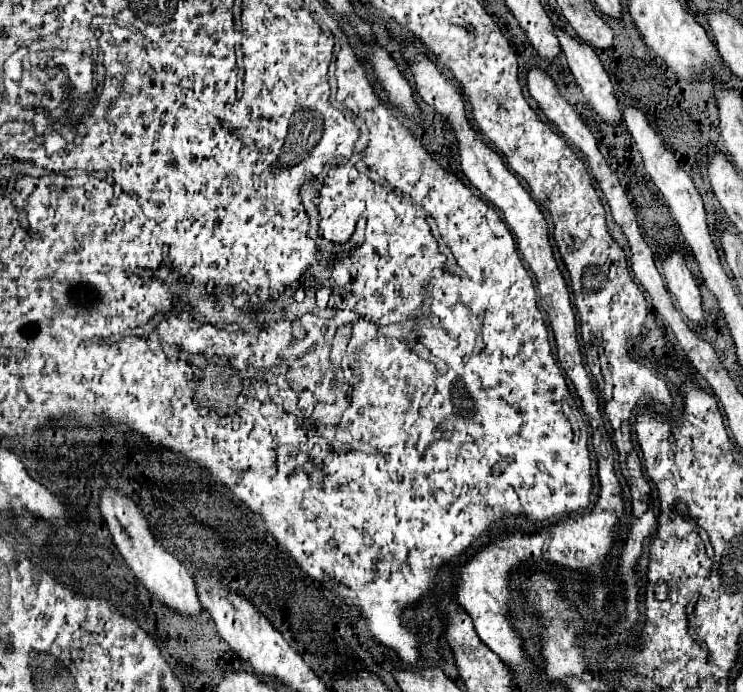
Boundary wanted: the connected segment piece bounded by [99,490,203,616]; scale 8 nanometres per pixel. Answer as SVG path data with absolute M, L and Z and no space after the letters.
M105 490L99 500L99 510L101 510L101 516L105 518L105 524L113 536L113 540L115 540L117 550L121 552L121 556L125 558L127 566L133 570L137 580L141 580L159 602L169 606L169 610L175 610L179 614L189 614L189 616L199 614L203 608L197 600L197 592L195 592L195 584L193 584L191 574L185 570L185 566L171 552L167 552L153 538L153 532L149 528L145 514L141 512L141 508L129 496L115 492L115 490Z

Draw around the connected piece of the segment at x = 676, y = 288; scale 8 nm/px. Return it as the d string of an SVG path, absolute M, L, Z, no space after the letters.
M673 252L663 260L663 276L669 292L679 302L679 308L687 316L687 320L693 326L703 326L705 312L701 306L701 292L679 252Z

